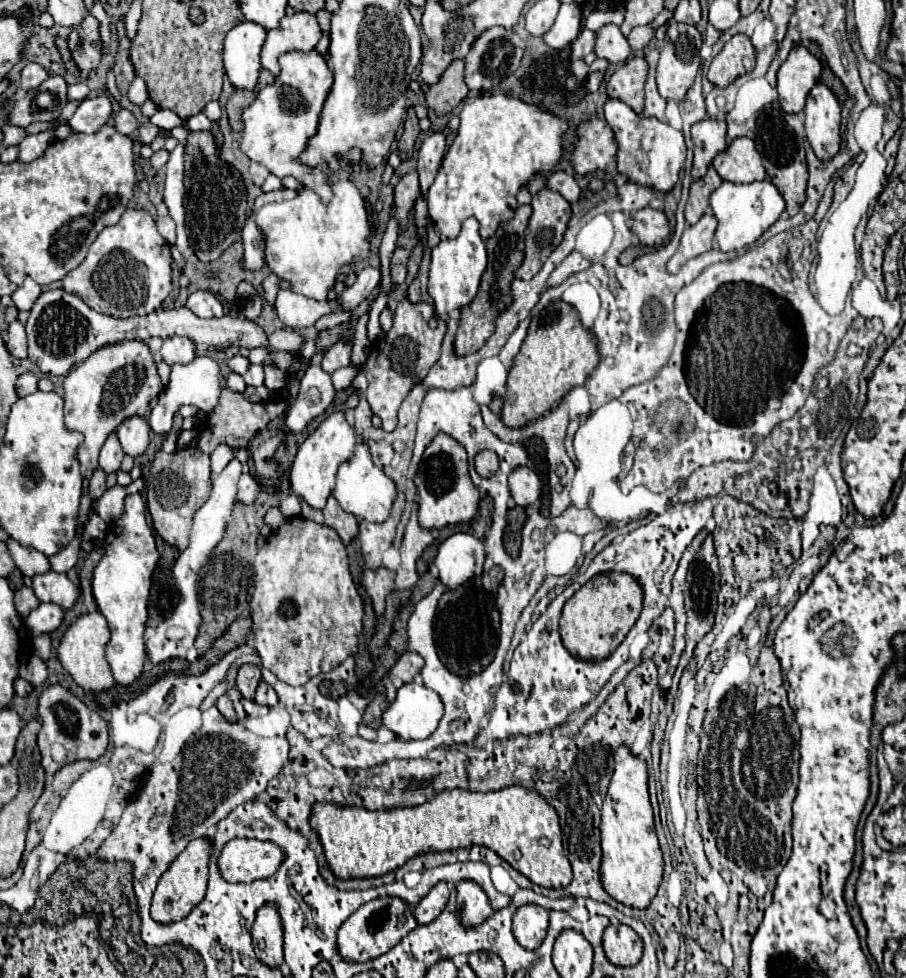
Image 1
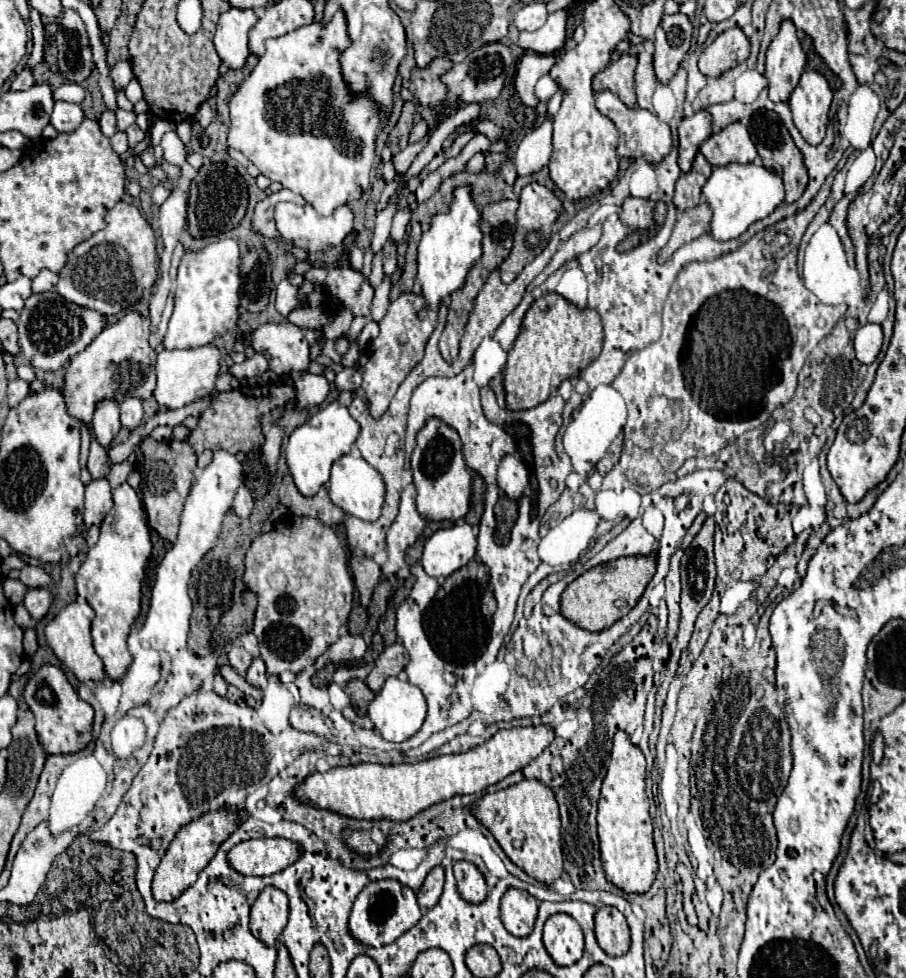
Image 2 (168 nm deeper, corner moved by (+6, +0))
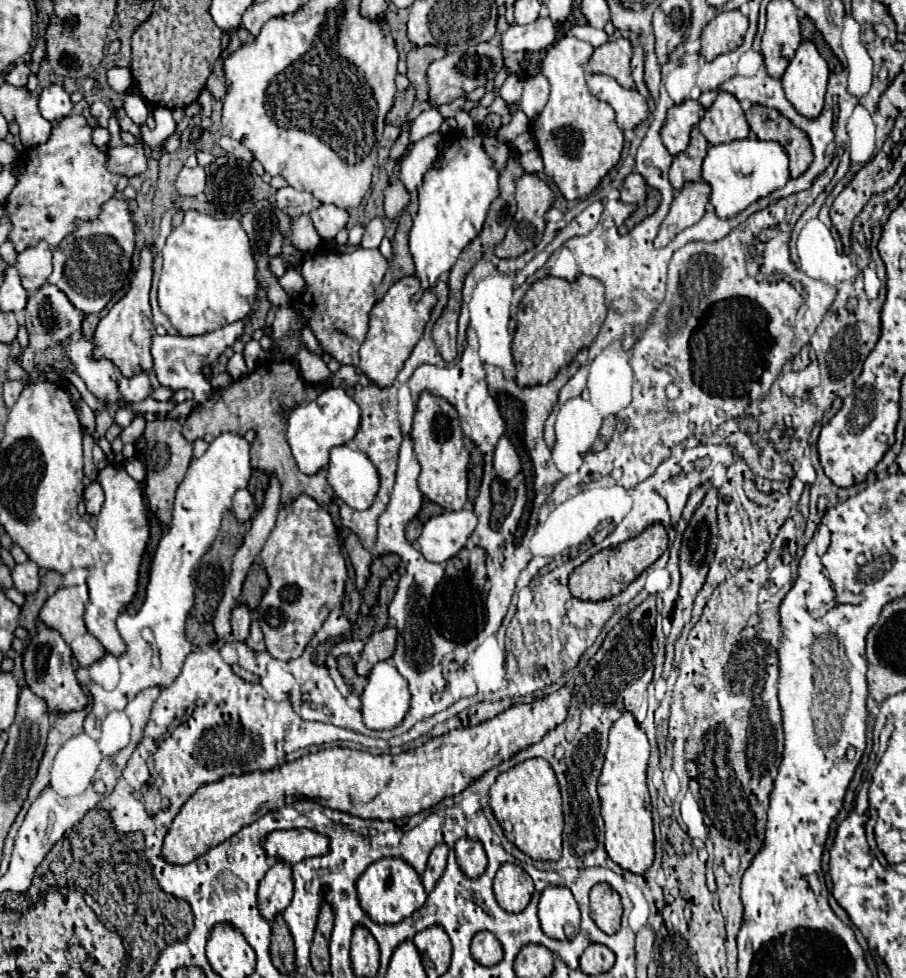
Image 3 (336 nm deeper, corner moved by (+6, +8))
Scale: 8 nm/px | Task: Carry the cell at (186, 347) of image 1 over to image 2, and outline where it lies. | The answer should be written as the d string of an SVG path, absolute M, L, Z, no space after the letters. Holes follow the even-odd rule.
M234 240L210 244L200 252L186 252L176 280L174 314L164 336L166 350L192 350L210 344L214 338L232 330L238 318L240 288L240 252Z

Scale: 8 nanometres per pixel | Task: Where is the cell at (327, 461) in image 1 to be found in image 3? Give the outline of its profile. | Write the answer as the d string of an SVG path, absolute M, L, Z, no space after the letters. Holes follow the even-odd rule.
M328 386L312 402L296 406L288 418L286 438L288 438L288 444L292 448L292 456L298 468L304 474L316 474L320 468L328 466L330 448L350 442L356 436L358 426L360 426L360 408L342 388Z

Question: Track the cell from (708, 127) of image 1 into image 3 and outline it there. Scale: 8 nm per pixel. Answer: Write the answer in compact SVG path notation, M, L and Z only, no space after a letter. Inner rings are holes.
M686 100L668 110L666 124L660 130L660 136L672 156L676 156L676 152L684 152L690 140L690 130L700 122L702 112L704 108L696 100Z

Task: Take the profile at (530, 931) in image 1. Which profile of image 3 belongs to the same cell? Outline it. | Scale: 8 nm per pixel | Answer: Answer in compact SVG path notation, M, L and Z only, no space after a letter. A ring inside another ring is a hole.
M502 864L494 876L494 896L506 912L520 912L534 892L532 878L518 864Z

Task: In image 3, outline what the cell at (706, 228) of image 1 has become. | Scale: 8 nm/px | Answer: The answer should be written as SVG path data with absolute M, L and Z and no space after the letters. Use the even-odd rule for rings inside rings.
M686 182L682 190L674 196L670 210L654 240L654 246L664 248L678 232L696 224L700 216L706 212L708 198L710 198L708 182Z

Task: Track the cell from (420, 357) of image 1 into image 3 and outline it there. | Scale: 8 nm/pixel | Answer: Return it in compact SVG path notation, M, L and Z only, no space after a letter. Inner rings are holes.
M406 276L394 282L390 290L384 294L384 298L380 298L370 312L370 328L360 346L360 364L356 370L372 378L380 388L386 388L394 382L406 358L410 356L412 348L416 346L416 340L420 340L424 326L430 318L430 310L436 304L436 298L432 298L434 296L432 290L424 290L422 300L412 302L412 296L418 290L420 290L420 280L416 276Z

